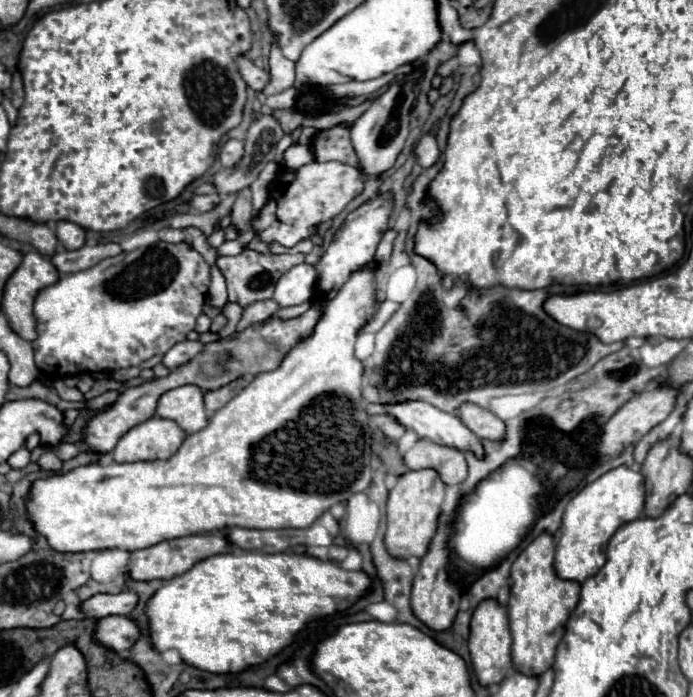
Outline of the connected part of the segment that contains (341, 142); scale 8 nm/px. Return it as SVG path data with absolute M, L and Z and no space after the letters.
M337 124L329 130L319 130L311 140L311 150L317 162L337 160L357 168L357 154L349 142L349 124Z

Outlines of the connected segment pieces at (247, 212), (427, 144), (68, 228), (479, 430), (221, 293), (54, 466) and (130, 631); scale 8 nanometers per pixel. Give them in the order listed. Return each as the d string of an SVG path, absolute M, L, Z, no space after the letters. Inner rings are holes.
M245 188L237 194L231 210L231 224L237 228L237 234L247 230L247 222L251 222L251 188Z
M425 134L425 136L419 140L417 148L415 148L417 162L419 162L423 168L431 168L433 164L437 164L439 154L441 154L441 152L439 152L439 148L437 148L437 140L435 140L435 136L431 136L431 134Z
M67 220L57 222L55 234L67 250L77 250L85 244L85 230L79 224L73 224L73 222L67 222Z
M463 402L459 406L459 418L479 438L501 440L505 434L505 424L497 416L493 416L489 410L473 402Z
M213 264L213 272L211 272L211 288L209 288L207 302L209 302L211 306L217 306L217 308L223 308L223 306L227 304L225 278L223 278L223 274L215 268L215 264Z
M47 450L47 452L37 460L37 464L39 464L43 470L47 470L47 472L61 472L61 468L63 468L63 462L61 462L51 450Z
M105 616L97 620L95 640L117 654L123 654L123 650L131 650L133 642L137 642L141 636L141 630L135 620L127 616Z

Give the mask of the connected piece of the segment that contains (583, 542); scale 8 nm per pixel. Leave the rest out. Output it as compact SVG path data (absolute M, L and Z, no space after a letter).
M617 466L597 480L589 482L573 500L569 500L563 522L561 534L557 538L555 548L555 570L565 580L583 582L585 578L597 574L605 564L605 546L615 530L639 518L645 510L645 476L639 470L629 466Z

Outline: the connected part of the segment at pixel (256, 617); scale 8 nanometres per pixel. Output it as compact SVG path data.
M235 548L229 554L217 554L197 562L189 572L169 580L155 592L147 604L151 642L159 652L175 648L185 664L197 666L199 670L209 670L213 674L239 674L263 664L267 658L287 648L311 620L347 610L369 592L369 574L363 570L343 570L333 560L319 560L307 552L263 554L259 550Z

